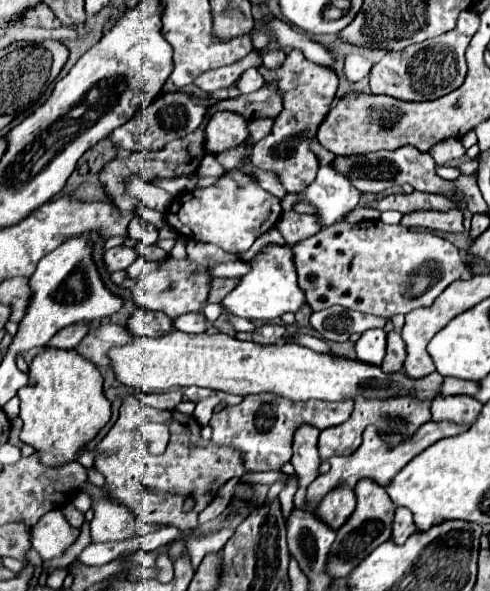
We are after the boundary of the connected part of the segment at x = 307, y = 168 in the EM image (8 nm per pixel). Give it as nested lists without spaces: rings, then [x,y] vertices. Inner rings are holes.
[[[291,50],[277,72],[261,68],[265,80],[275,80],[283,92],[283,112],[275,118],[271,134],[253,146],[251,160],[257,168],[275,172],[287,192],[303,192],[317,176],[319,162],[309,150],[309,140],[315,138],[317,126],[327,116],[337,90],[337,74],[329,66],[309,62],[299,50]]]

